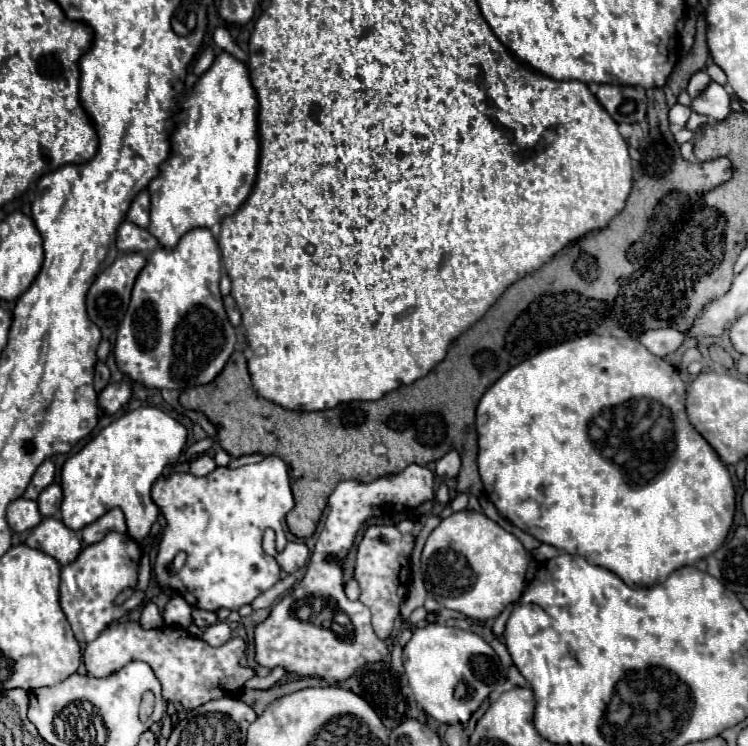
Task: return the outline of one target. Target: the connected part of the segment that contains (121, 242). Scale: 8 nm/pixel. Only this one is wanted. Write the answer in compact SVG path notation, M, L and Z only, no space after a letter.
M125 220L117 230L117 248L119 248L119 252L151 254L151 250L155 250L157 246L159 246L157 238L147 228L135 226L129 220Z

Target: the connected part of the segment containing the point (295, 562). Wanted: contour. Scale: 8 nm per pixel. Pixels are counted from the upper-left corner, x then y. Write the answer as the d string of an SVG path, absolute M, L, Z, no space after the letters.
M289 542L287 548L281 554L277 554L277 562L287 574L293 574L299 568L303 568L307 560L309 560L309 548L299 542Z

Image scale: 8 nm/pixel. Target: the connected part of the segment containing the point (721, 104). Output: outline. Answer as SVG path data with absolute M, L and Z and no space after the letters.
M711 80L707 88L691 100L691 110L695 110L697 114L711 116L715 120L723 120L731 112L731 94L725 86Z

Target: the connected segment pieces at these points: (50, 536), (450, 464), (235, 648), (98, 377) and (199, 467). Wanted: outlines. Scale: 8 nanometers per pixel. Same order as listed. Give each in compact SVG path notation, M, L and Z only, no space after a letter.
M43 518L27 536L27 546L53 556L59 564L69 564L81 550L81 538L59 518Z
M451 450L441 460L437 460L435 474L439 478L455 478L459 474L459 468L461 468L461 458L457 458L457 452Z
M121 622L107 626L97 640L89 642L83 652L83 664L89 676L105 678L117 670L121 670L131 660L147 662L157 680L163 686L163 698L167 702L179 702L187 710L195 710L205 702L217 698L239 698L243 686L249 678L255 676L253 668L241 664L245 656L245 640L231 638L227 644L213 648L201 638L193 638L181 626L161 626L143 630L139 622Z
M97 362L95 366L95 390L101 392L109 384L109 368L105 362Z
M203 456L203 458L199 458L199 460L195 460L195 462L191 464L191 474L195 474L195 476L207 476L207 474L211 474L215 468L217 468L215 460L209 458L209 456Z

